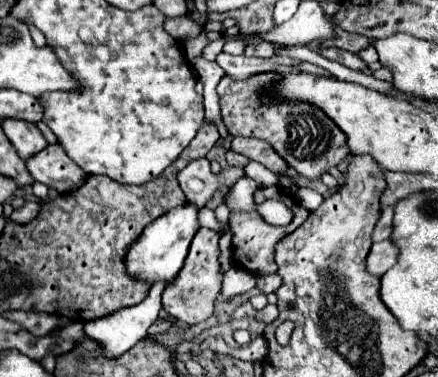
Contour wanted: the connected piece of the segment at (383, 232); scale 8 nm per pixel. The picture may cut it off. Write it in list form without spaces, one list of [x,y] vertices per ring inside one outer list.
[[[388,206],[382,210],[382,216],[372,234],[374,240],[386,240],[392,236],[392,216],[394,216],[394,206]]]

